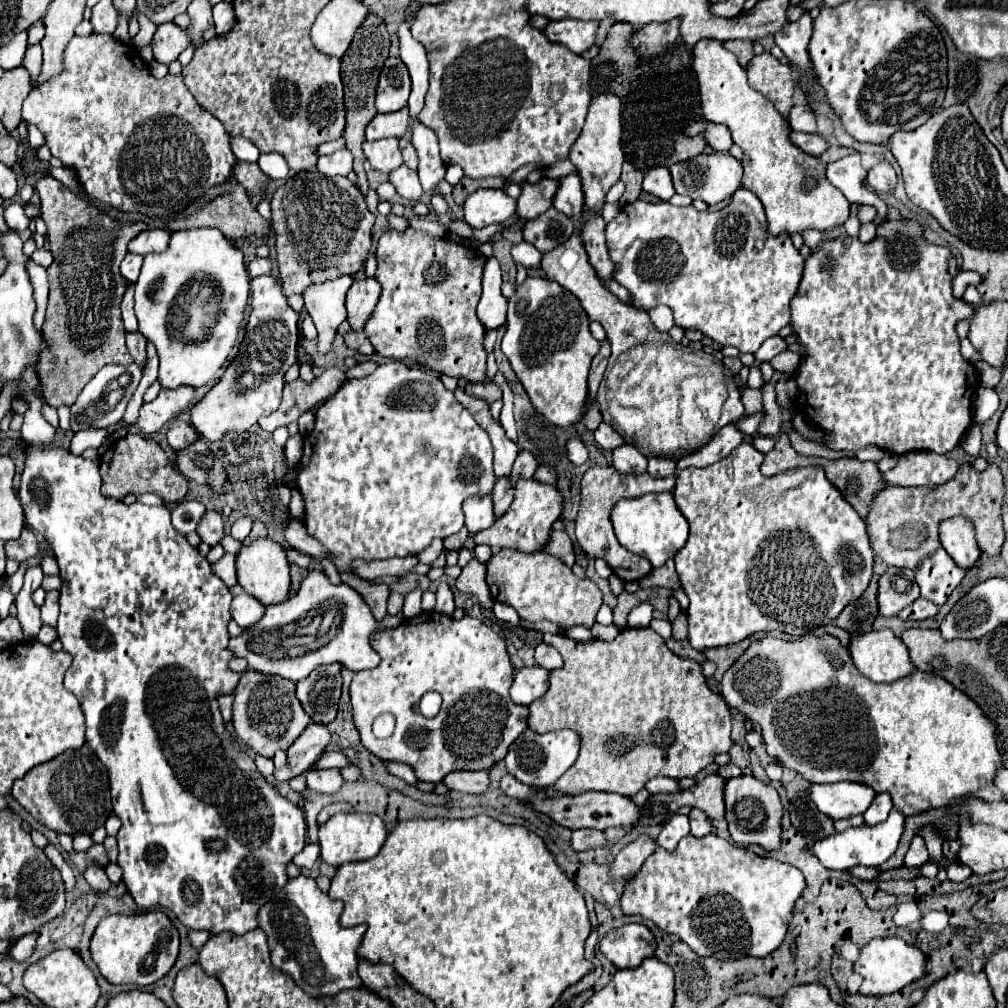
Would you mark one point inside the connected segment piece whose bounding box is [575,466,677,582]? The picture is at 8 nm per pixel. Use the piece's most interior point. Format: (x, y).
(601, 487)

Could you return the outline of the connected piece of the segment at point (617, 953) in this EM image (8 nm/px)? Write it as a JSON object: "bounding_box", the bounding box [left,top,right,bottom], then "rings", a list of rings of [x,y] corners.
{"bounding_box":[599,924,655,968],"rings":[[[623,924],[617,930],[607,932],[599,942],[599,950],[617,968],[635,968],[645,958],[655,954],[655,936],[645,924]]]}

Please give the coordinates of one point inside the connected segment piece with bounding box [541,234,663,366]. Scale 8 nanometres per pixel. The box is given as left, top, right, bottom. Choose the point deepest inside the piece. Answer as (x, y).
(567, 264)

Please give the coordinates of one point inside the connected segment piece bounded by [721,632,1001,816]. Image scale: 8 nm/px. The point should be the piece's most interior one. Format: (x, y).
(927, 744)

